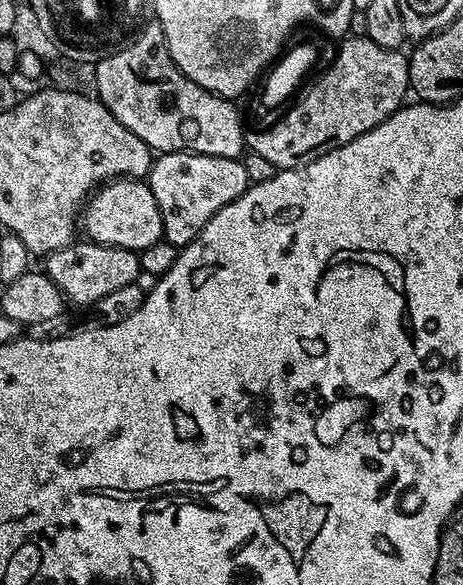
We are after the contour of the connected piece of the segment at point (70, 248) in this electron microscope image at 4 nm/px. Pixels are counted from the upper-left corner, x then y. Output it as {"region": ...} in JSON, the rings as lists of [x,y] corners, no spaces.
{"region":[[[73,242],[65,248],[54,250],[43,257],[42,270],[58,286],[65,301],[81,306],[98,302],[98,298],[106,298],[106,294],[114,294],[122,286],[134,284],[140,271],[140,254],[122,246],[106,246],[91,242]]]}

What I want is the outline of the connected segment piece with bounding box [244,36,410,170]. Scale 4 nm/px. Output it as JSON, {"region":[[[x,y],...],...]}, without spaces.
{"region":[[[348,36],[341,44],[344,45],[337,50],[336,61],[283,109],[284,116],[269,128],[245,131],[247,151],[266,158],[278,170],[300,168],[338,146],[346,146],[346,142],[354,142],[354,138],[401,108],[404,95],[410,92],[408,56],[403,51],[378,46],[368,36]]]}

